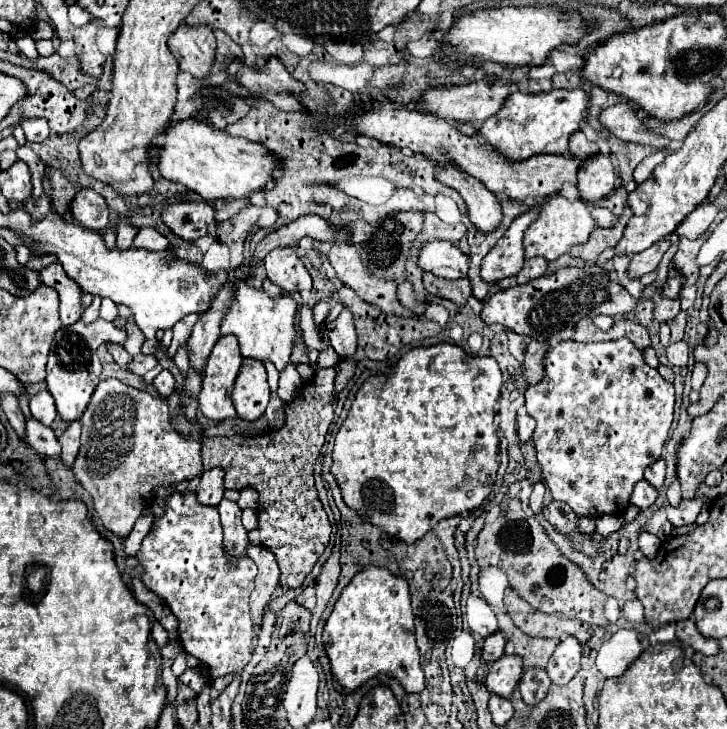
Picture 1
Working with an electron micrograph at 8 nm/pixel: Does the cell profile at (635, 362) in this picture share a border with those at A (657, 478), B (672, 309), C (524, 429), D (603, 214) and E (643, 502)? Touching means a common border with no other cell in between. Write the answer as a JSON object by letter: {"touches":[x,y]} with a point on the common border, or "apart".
{"A":{"touches":[649,465]},"B":"apart","C":{"touches":[534,422]},"D":"apart","E":{"touches":[633,488]}}

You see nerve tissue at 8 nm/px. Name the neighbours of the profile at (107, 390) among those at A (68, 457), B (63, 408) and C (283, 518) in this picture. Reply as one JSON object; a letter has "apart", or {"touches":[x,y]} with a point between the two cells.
{"A":{"touches":[80,442]},"B":{"touches":[89,399]},"C":{"touches":[201,454]}}

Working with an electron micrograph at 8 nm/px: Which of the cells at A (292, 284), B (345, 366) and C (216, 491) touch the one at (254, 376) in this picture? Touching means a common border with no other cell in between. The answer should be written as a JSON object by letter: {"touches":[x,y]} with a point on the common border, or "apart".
{"A":"apart","B":"apart","C":"apart"}

